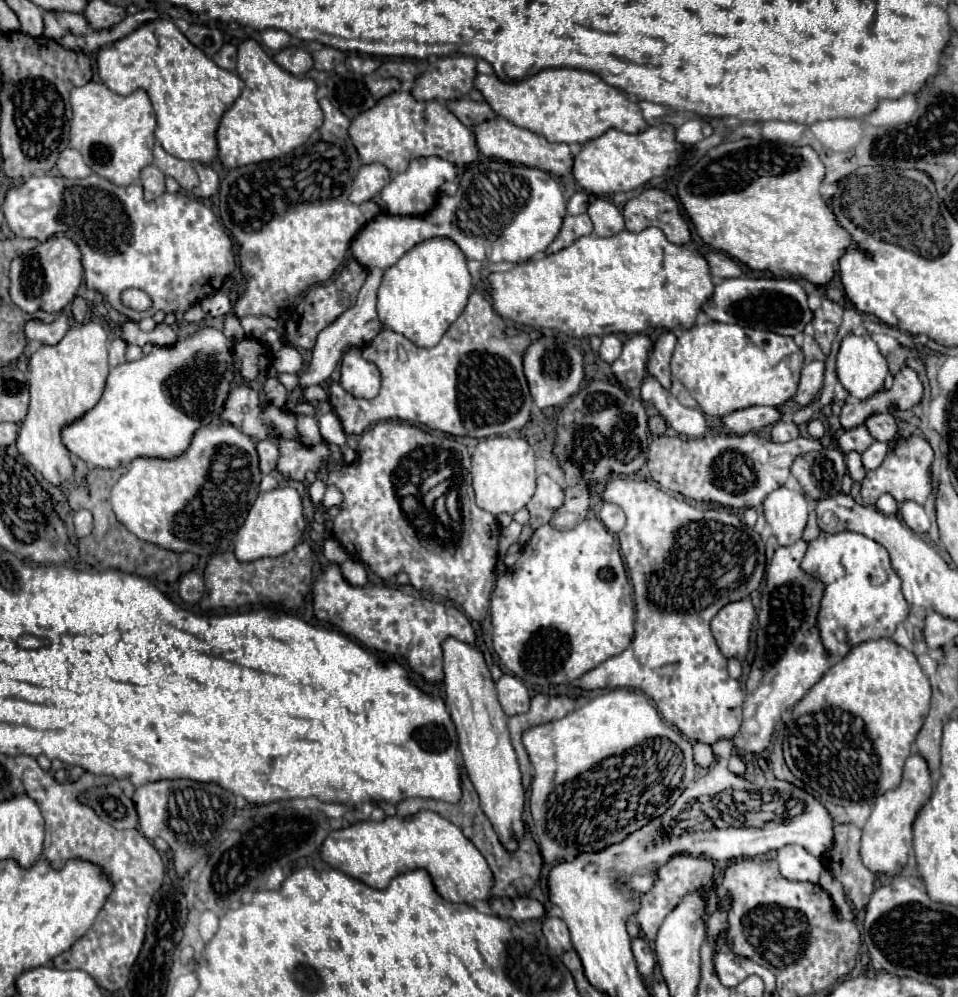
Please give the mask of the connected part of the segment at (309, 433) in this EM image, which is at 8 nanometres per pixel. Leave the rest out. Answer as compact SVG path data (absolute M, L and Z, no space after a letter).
M296 416L296 418L298 418L296 428L298 428L298 434L302 436L304 444L312 446L312 444L316 444L316 442L322 440L320 430L318 430L318 422L316 422L314 416Z

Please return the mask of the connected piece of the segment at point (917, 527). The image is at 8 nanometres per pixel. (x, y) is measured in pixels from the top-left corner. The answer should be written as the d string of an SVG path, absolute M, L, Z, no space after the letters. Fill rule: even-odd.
M904 502L900 506L900 516L916 534L924 534L930 528L930 518L926 510L916 502Z

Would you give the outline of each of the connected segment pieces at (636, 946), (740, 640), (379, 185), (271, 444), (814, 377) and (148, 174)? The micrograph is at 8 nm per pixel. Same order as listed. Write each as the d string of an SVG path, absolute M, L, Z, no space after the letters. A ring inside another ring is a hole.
M644 938L632 940L632 952L634 952L634 958L636 958L636 964L638 964L640 974L642 976L650 976L652 970L654 970L654 966L656 966L656 956L650 950L648 942Z
M750 598L726 604L712 618L712 624L710 624L712 634L718 642L720 652L726 658L744 660L748 652L748 638L750 638L754 618L756 618L756 610Z
M366 164L358 170L352 186L350 200L354 204L372 200L390 182L390 172L382 164Z
M258 440L256 442L256 452L258 452L258 458L260 458L262 474L272 472L276 468L276 460L278 460L276 440Z
M824 362L804 364L802 376L800 376L800 384L798 384L798 392L794 396L794 402L798 406L808 406L816 398L816 394L820 392L822 380L824 380Z
M150 164L150 166L146 166L142 170L140 182L142 182L142 188L144 188L146 200L154 200L154 198L158 198L160 194L166 192L166 188L164 188L164 174L154 164Z

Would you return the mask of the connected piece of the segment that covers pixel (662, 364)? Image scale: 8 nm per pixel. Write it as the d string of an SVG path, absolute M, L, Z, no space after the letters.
M662 334L656 344L654 344L654 350L650 354L650 360L648 360L648 372L664 386L664 388L670 388L670 360L672 360L672 352L674 352L674 346L676 346L676 336L674 334Z

